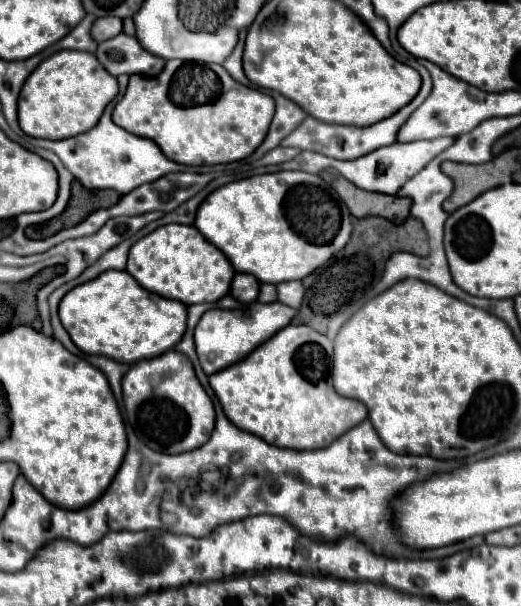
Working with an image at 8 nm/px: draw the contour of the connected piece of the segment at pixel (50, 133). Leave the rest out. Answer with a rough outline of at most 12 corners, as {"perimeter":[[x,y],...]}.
{"perimeter":[[62,50],[26,80],[20,128],[72,138],[94,128],[118,80]]}

